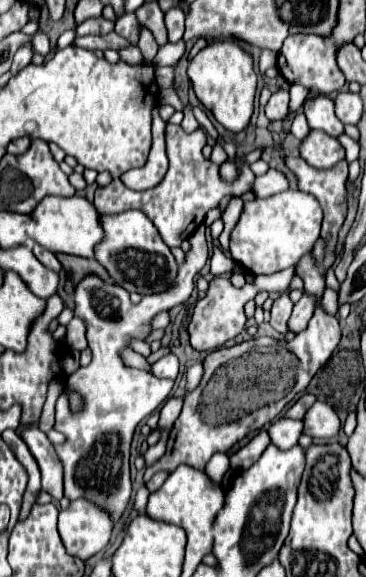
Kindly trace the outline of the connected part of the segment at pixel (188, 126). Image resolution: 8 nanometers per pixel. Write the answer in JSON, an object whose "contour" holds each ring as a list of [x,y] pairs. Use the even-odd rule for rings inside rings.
{"contour":[[[187,104],[183,112],[185,112],[185,118],[183,118],[183,122],[181,122],[183,130],[185,130],[185,132],[193,132],[193,130],[197,130],[197,128],[199,128],[199,122],[197,122],[197,118],[193,116],[193,106]]]}

